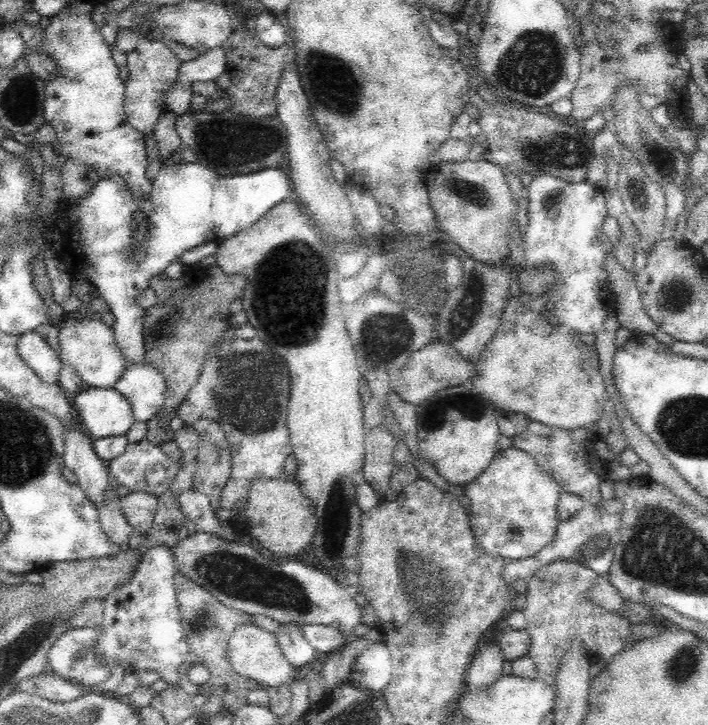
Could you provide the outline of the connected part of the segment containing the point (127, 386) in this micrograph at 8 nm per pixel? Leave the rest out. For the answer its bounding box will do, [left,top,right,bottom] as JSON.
[114,361,165,423]

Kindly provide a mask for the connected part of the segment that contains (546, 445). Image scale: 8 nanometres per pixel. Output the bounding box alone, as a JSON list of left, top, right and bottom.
[513,420,611,505]

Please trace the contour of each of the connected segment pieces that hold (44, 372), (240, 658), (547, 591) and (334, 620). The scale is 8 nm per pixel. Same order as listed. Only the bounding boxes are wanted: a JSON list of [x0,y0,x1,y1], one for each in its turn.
[[17,331,61,383],[227,623,296,687],[523,560,635,685],[172,531,362,639]]

